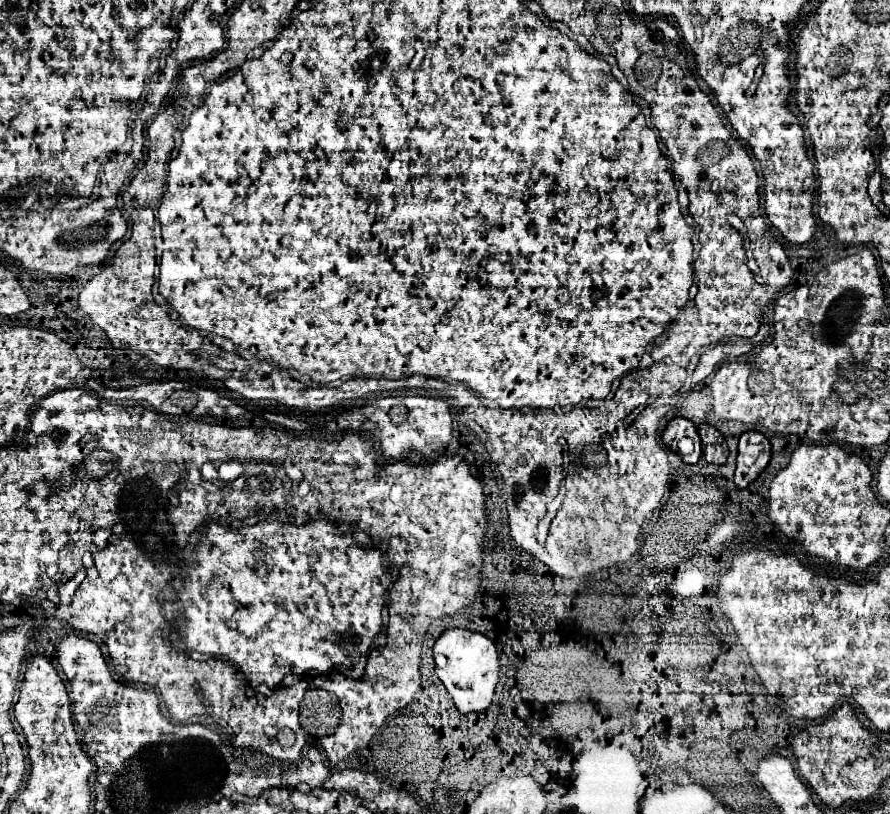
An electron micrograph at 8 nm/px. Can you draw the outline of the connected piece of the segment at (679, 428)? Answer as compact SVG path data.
M675 417L669 421L669 425L665 427L665 433L663 433L663 441L667 447L671 447L673 451L677 451L677 443L683 439L683 437L689 437L693 443L695 443L695 449L691 455L681 455L685 463L697 463L699 457L701 457L701 437L697 433L697 427L693 425L693 421L685 419L685 417Z

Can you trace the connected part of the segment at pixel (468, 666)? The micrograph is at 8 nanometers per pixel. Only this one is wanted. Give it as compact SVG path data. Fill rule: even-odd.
M447 629L435 641L433 653L437 675L451 693L457 709L461 713L485 711L493 701L495 685L499 681L499 655L495 643L489 637L473 633L469 629Z

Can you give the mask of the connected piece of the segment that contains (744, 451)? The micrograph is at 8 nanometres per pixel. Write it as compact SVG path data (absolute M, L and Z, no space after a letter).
M747 431L739 437L735 483L743 489L759 477L771 459L771 443L763 433Z

